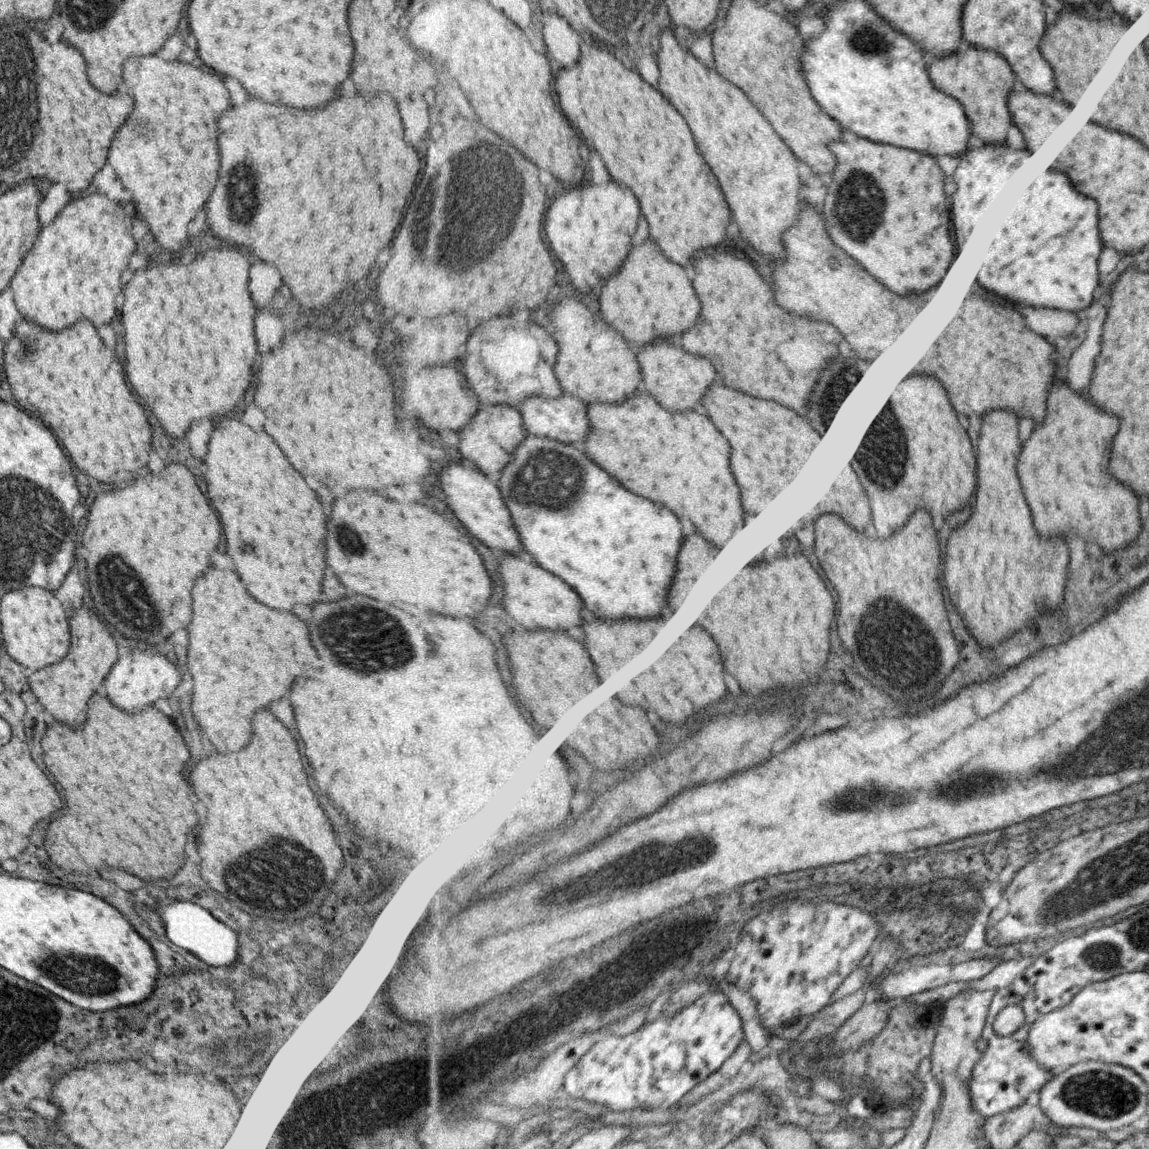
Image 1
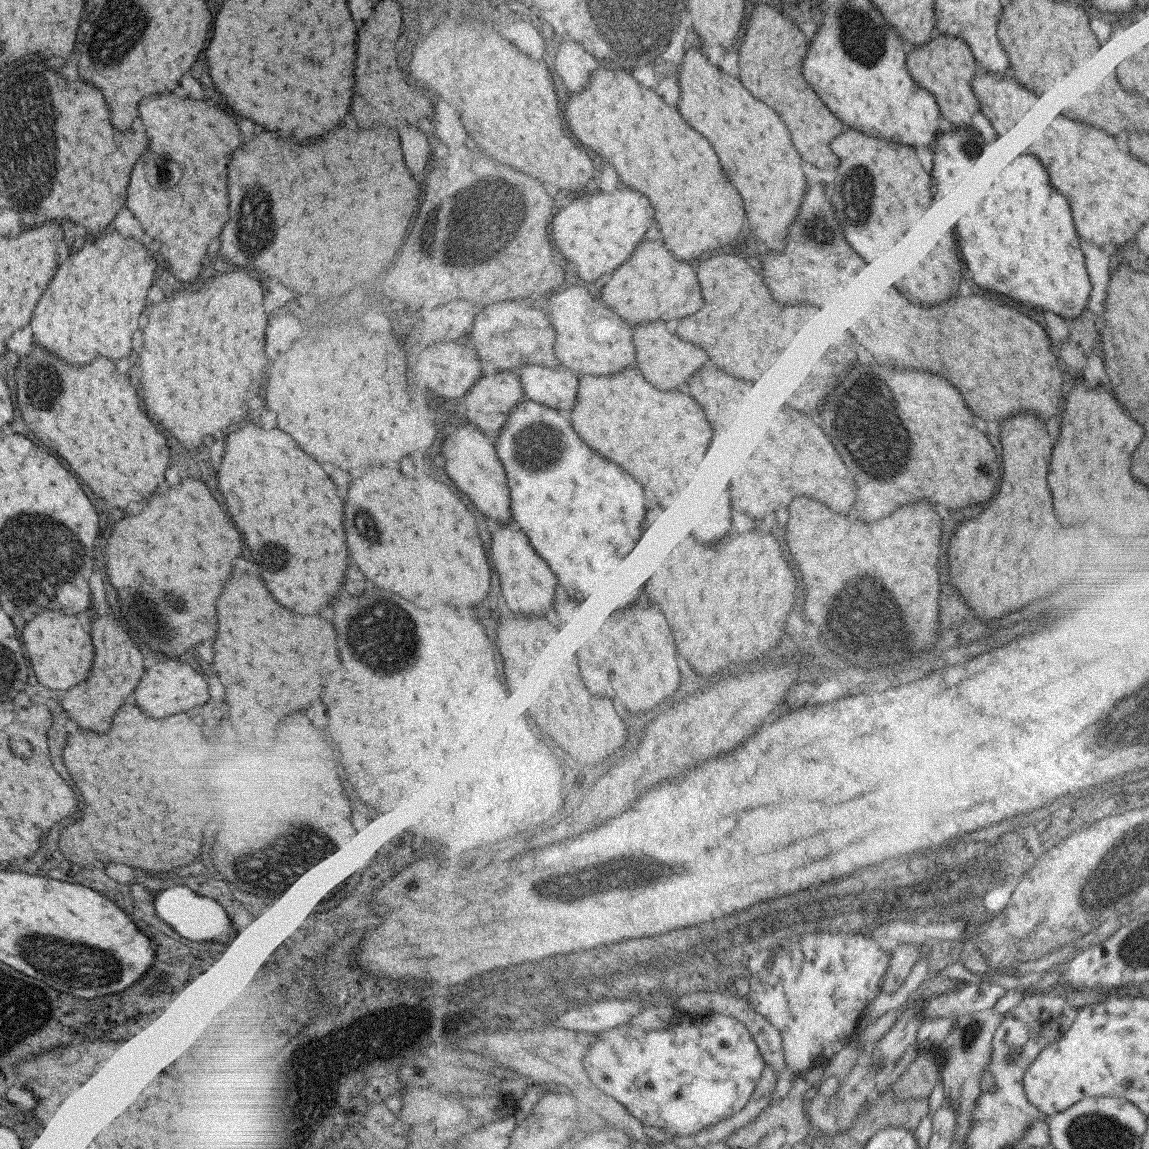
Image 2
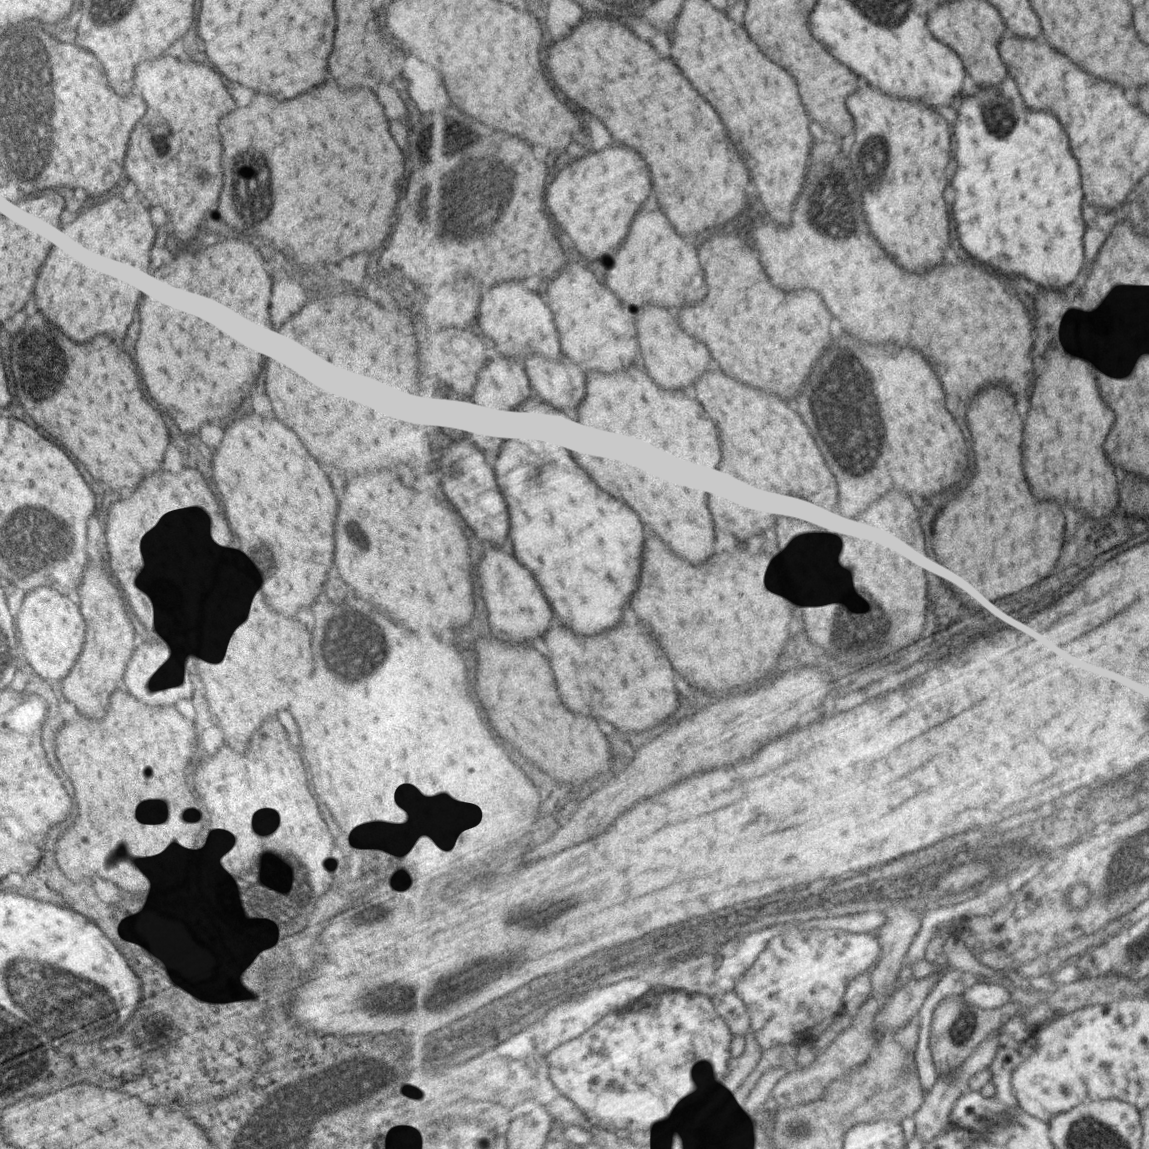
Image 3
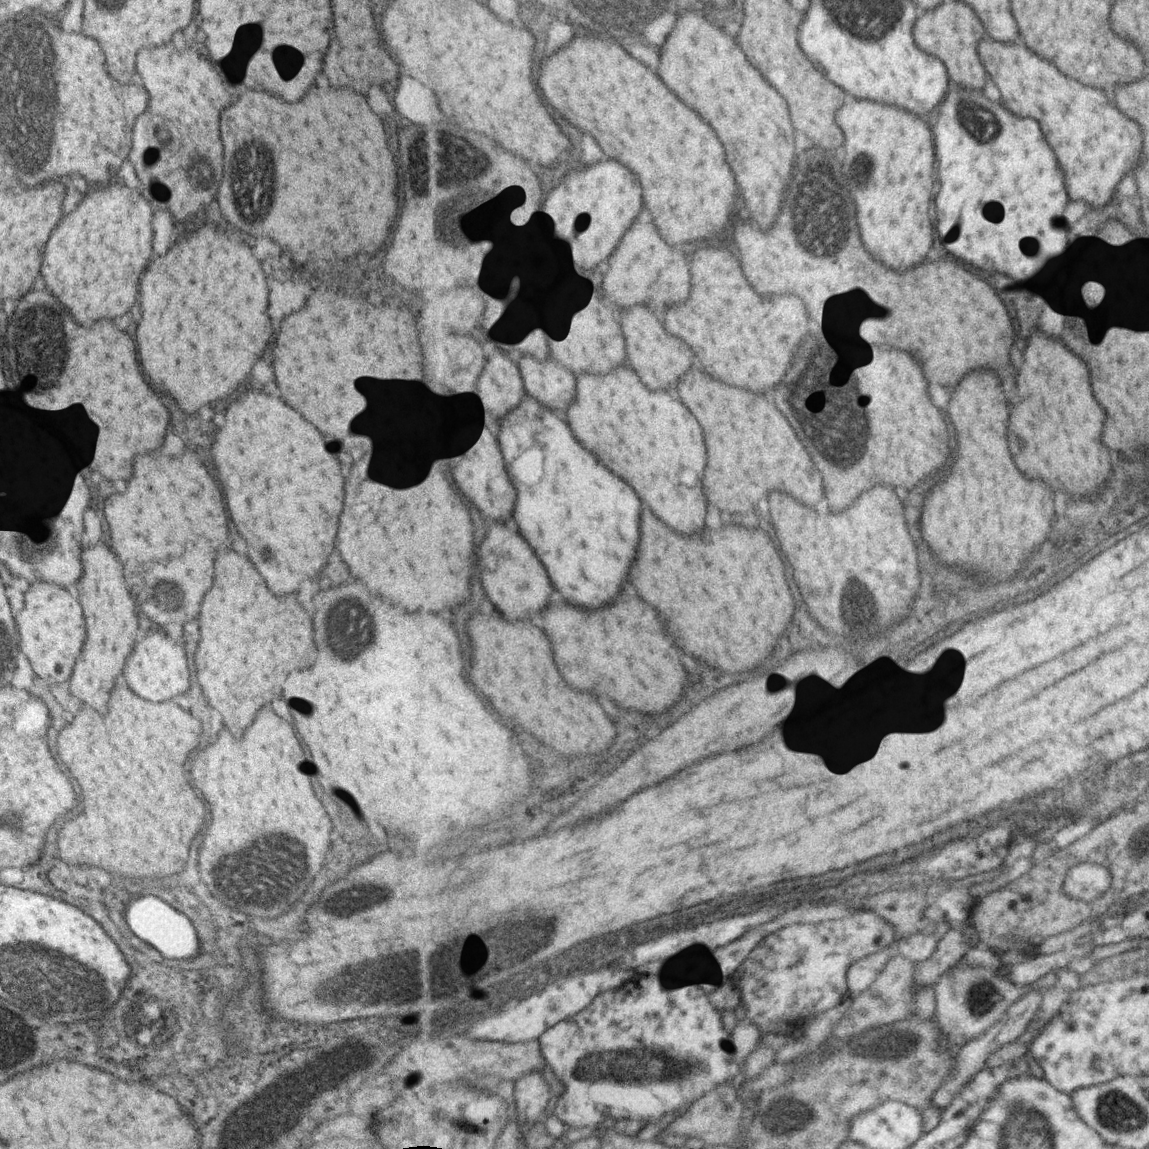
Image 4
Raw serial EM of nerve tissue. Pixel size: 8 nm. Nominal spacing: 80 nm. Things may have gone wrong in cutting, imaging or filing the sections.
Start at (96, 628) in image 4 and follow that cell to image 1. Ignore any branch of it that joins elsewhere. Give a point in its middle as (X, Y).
(62, 689)

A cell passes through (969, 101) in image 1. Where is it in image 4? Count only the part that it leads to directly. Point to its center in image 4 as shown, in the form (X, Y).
(952, 31)

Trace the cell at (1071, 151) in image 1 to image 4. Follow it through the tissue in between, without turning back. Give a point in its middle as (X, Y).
(1097, 146)

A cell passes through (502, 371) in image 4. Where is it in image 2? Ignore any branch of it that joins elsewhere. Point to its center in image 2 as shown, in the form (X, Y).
(494, 398)

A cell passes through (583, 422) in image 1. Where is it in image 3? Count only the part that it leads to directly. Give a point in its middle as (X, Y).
(565, 385)

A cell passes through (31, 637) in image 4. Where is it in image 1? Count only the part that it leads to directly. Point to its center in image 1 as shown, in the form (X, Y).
(33, 627)

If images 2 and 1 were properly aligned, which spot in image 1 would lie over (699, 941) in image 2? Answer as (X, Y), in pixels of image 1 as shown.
(692, 921)

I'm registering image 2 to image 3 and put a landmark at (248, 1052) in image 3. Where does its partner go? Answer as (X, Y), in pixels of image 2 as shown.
(271, 1013)

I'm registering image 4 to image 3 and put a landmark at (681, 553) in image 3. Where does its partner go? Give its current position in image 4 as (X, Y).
(684, 542)

